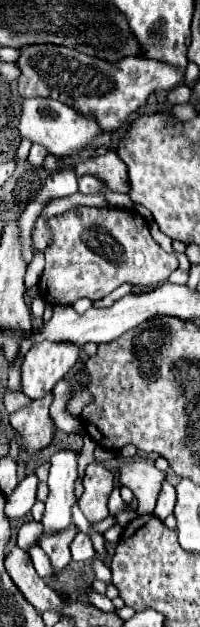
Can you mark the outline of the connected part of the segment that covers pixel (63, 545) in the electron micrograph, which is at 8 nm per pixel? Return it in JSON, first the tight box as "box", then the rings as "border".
{"box":[38,527,78,577],"border":[[[70,527],[68,531],[64,533],[58,533],[58,535],[43,536],[38,539],[38,544],[44,551],[46,555],[50,557],[50,563],[52,563],[52,571],[54,571],[54,577],[60,575],[66,565],[70,563],[70,541],[74,539],[74,535],[78,533],[76,527]]]}

